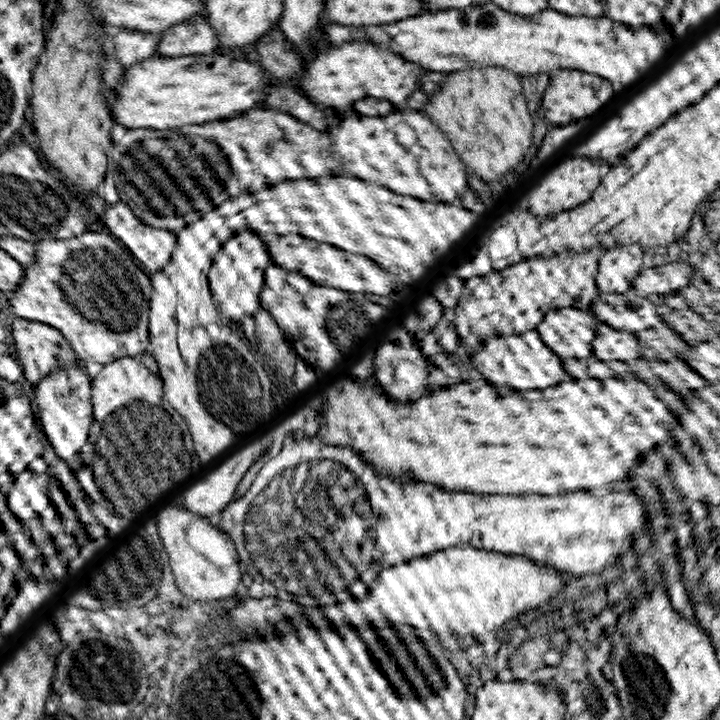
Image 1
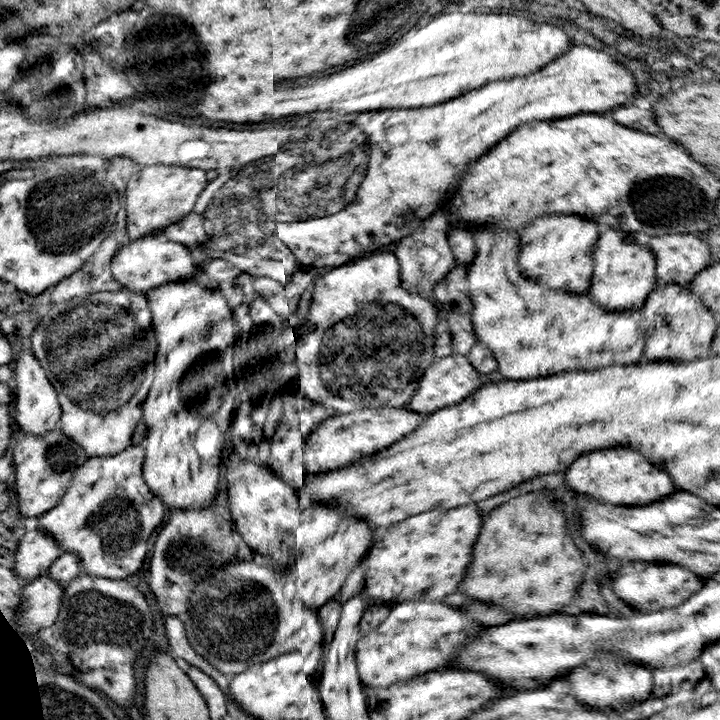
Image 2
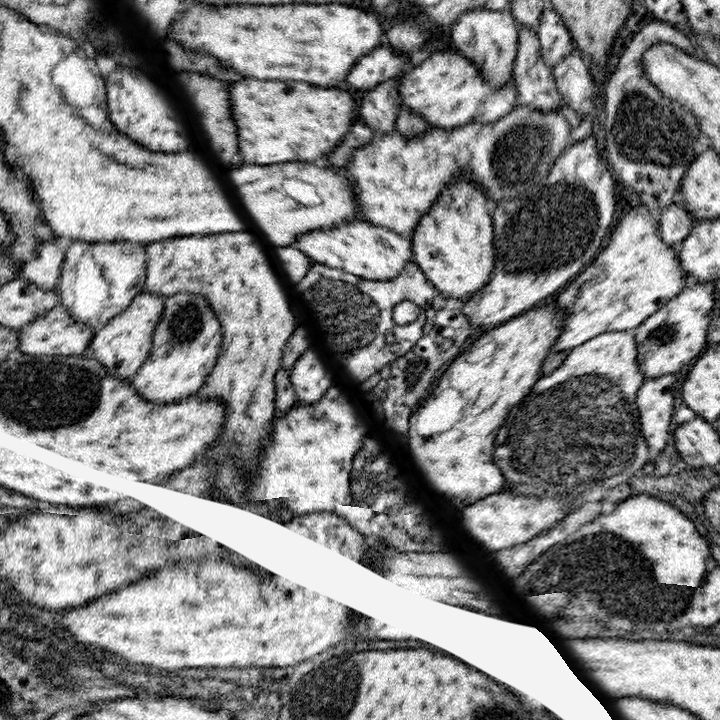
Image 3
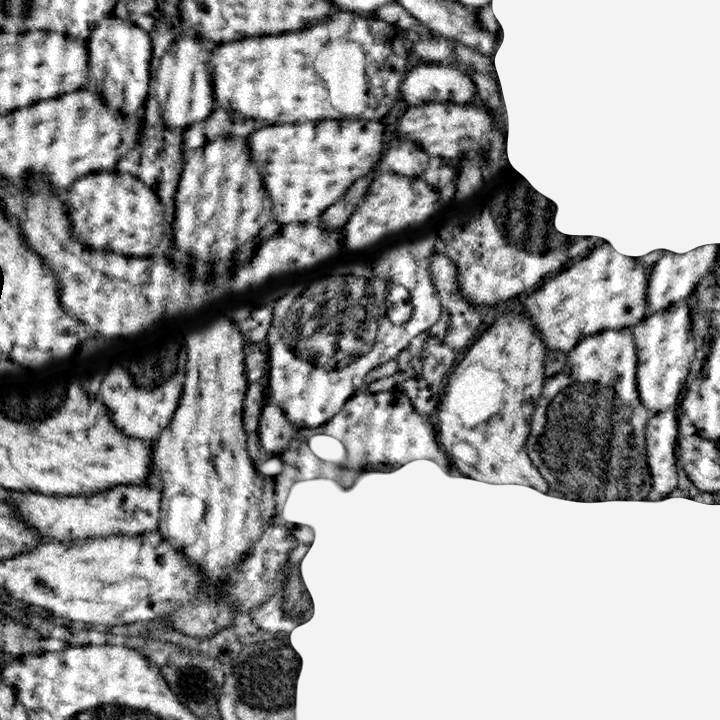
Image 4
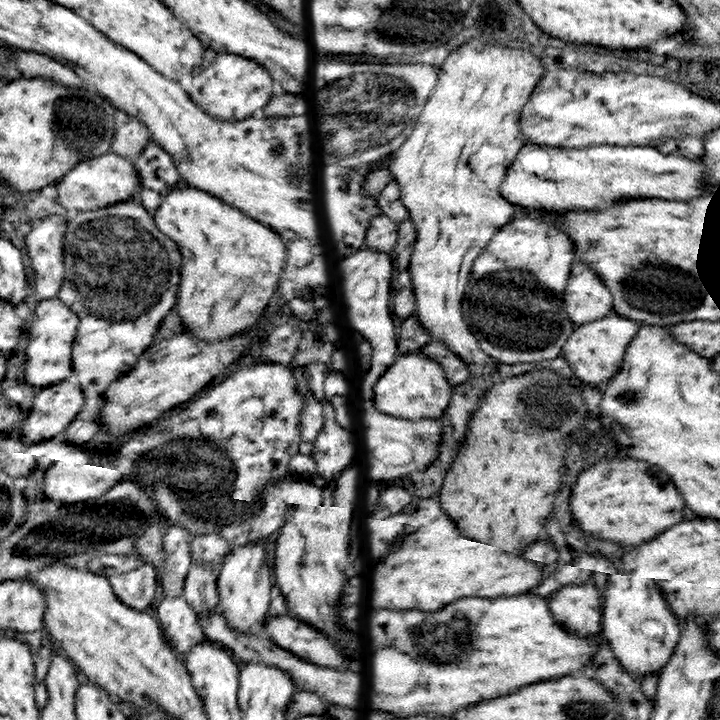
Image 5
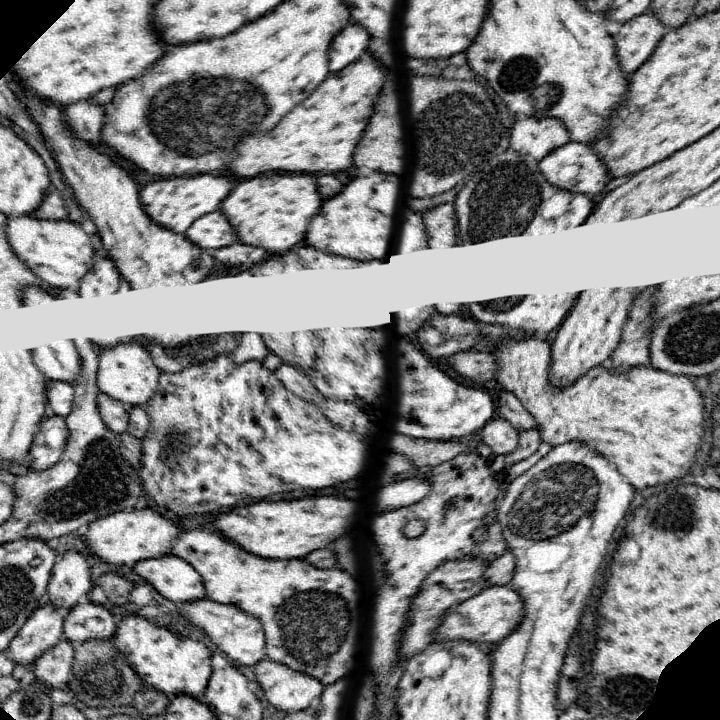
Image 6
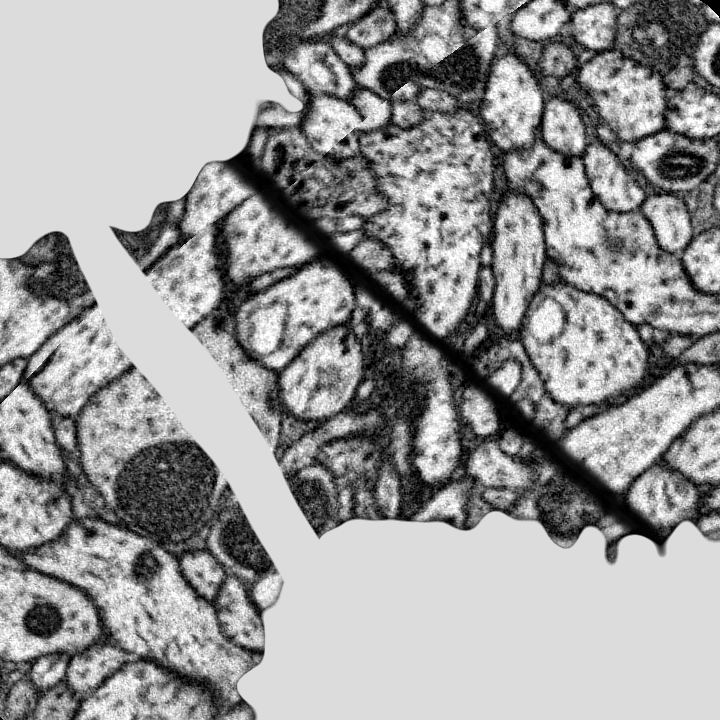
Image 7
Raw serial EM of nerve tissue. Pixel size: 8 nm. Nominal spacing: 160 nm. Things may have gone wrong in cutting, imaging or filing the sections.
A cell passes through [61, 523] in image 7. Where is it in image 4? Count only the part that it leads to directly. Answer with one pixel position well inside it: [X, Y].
[116, 210]

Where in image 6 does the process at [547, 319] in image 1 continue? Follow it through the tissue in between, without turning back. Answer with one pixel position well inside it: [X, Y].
[568, 163]

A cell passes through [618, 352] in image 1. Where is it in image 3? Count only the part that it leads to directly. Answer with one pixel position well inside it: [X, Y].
[53, 334]

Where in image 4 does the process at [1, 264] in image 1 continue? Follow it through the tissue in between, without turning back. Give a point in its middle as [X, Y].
[680, 271]

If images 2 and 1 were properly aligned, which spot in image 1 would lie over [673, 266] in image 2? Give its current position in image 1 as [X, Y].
[622, 334]

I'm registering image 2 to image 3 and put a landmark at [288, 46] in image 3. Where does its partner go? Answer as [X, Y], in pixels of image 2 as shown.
[433, 633]

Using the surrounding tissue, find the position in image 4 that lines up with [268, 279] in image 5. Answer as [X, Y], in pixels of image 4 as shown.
[446, 413]

